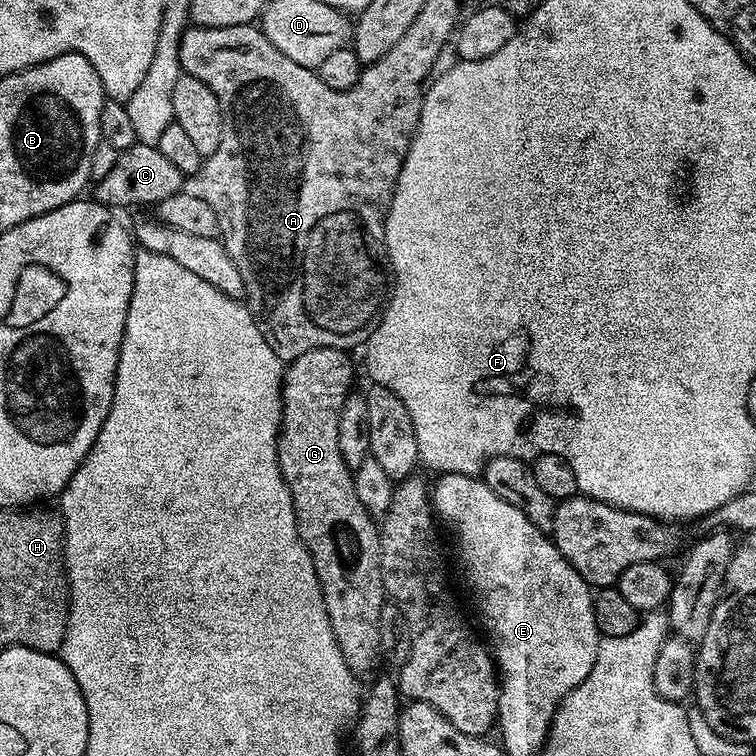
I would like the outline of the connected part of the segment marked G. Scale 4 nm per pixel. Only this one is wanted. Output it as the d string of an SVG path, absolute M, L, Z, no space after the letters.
M343 348L306 350L306 354L294 358L287 367L285 367L284 389L280 391L280 397L284 405L280 411L280 438L276 442L276 449L278 450L278 462L282 470L282 478L290 490L290 498L292 499L292 505L296 511L298 534L302 538L306 550L312 556L316 577L318 578L320 589L324 595L326 614L330 618L330 630L334 630L334 638L338 642L338 650L342 650L342 658L346 658L346 666L350 666L350 670L354 673L363 674L363 672L368 672L375 666L376 660L379 661L381 659L380 643L382 642L382 638L378 635L378 626L382 619L382 606L386 602L386 593L384 591L384 583L382 582L380 530L377 521L368 513L366 506L362 506L362 501L358 499L358 493L354 491L353 469L348 468L346 462L342 462L342 450L338 450L338 418L342 414L342 408L346 402L346 398L353 395L354 388L352 388L352 379L356 376L355 370L352 369L352 360L348 356L351 355Z

